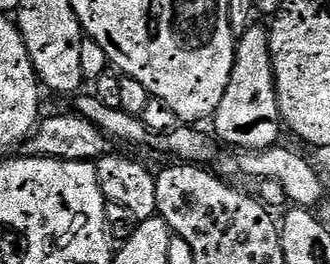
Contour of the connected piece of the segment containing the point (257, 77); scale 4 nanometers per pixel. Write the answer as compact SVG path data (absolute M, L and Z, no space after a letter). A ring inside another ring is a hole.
M249 25L237 38L237 55L231 68L231 80L211 119L211 125L217 129L216 137L229 146L238 146L236 149L241 152L269 150L282 141L281 130L283 134L269 51L269 32L264 25L257 25Z

